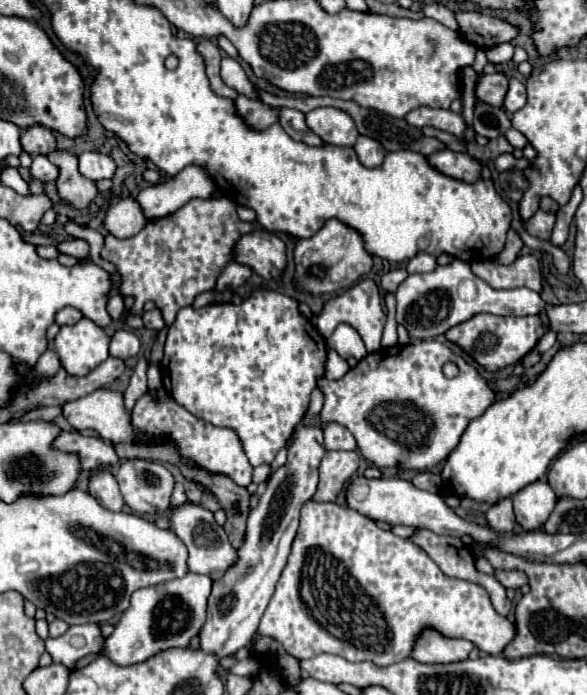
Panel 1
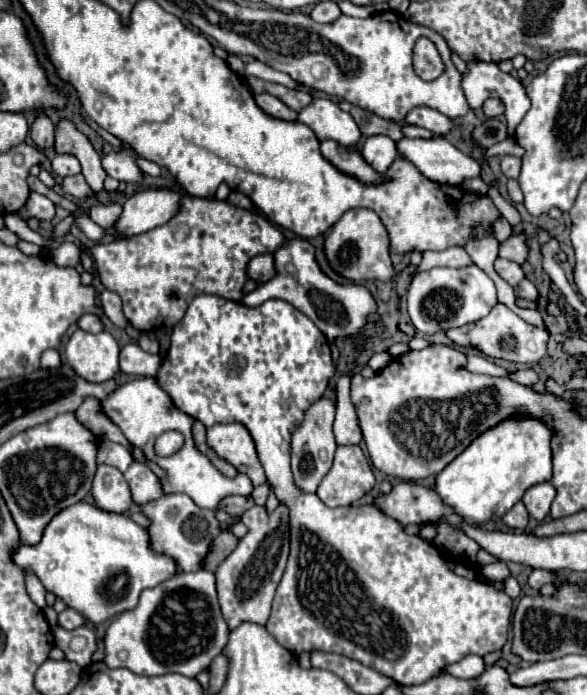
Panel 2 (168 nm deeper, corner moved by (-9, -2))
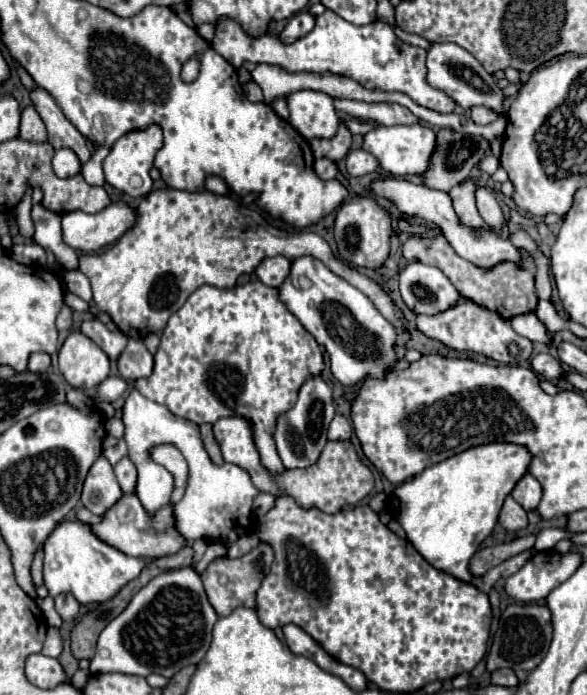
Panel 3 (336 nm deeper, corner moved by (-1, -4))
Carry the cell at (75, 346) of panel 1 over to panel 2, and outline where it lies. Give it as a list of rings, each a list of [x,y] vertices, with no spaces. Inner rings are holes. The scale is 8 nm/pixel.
[[[77,329],[65,345],[65,357],[79,377],[91,383],[103,383],[119,373],[119,345],[107,333],[97,335]]]

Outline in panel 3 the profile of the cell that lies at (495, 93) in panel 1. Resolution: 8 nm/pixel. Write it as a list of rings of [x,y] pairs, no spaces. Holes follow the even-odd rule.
[[[473,107],[473,109],[471,109],[471,119],[473,119],[475,123],[487,125],[487,123],[493,123],[493,121],[497,119],[497,115],[495,115],[495,111],[491,111],[491,109],[487,109],[487,107]]]

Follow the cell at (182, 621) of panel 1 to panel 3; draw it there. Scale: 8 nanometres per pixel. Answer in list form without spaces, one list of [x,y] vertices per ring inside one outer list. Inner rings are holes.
[[[185,567],[151,579],[99,635],[91,673],[119,671],[147,677],[151,673],[171,679],[187,665],[197,665],[211,645],[217,613],[207,601],[203,581],[195,569]]]

